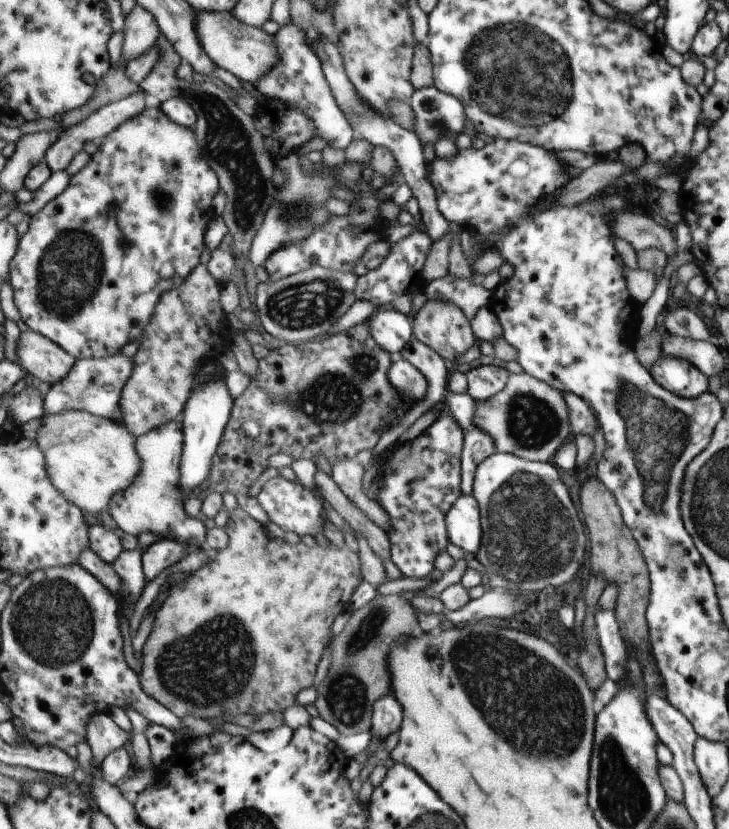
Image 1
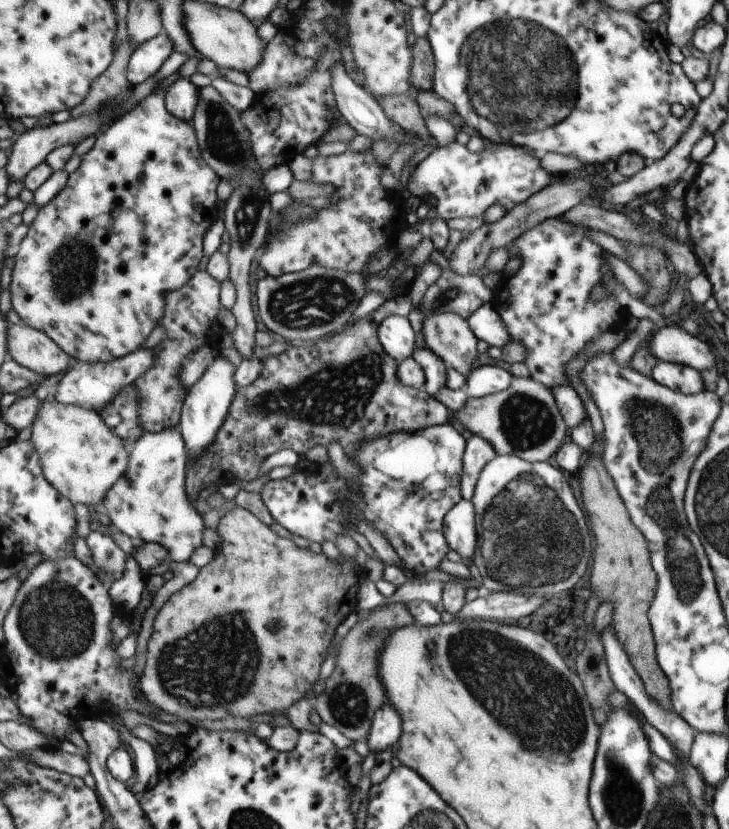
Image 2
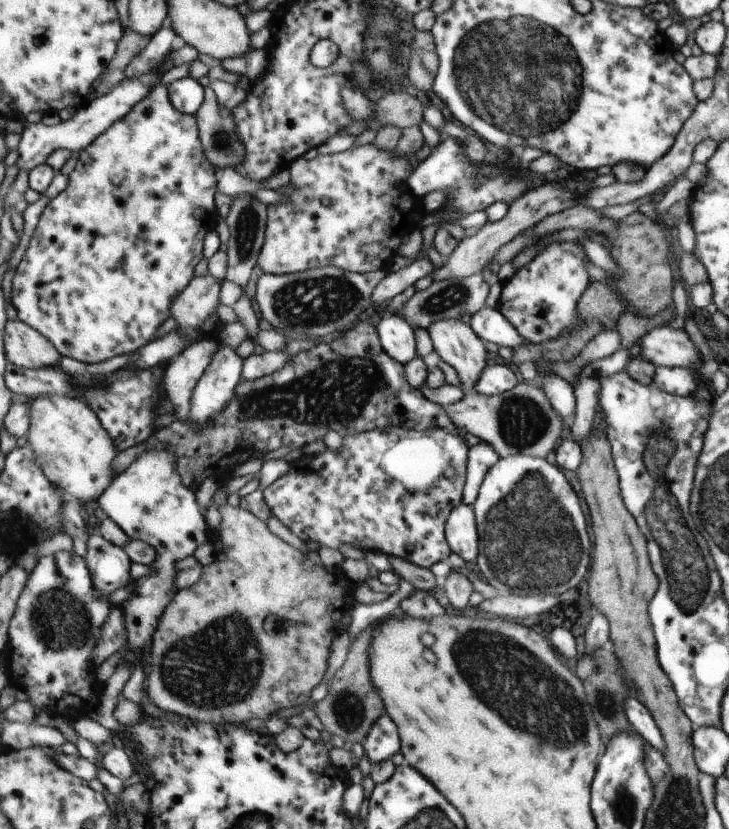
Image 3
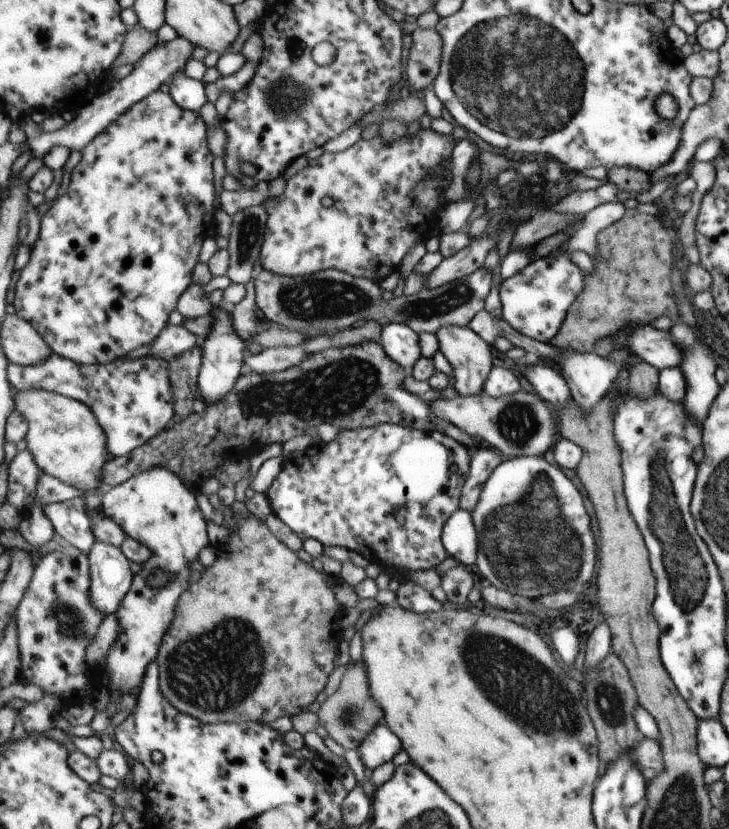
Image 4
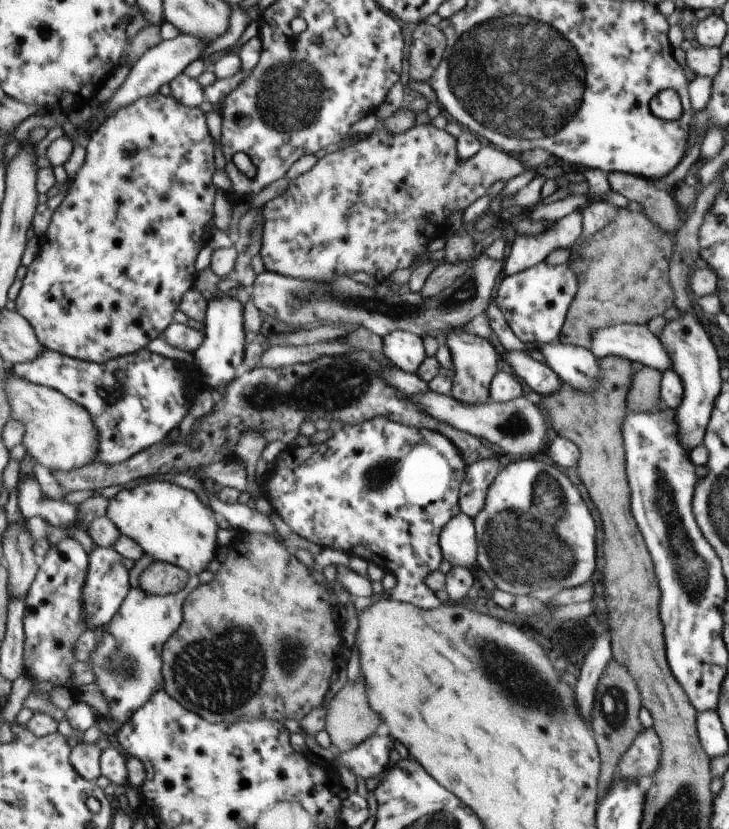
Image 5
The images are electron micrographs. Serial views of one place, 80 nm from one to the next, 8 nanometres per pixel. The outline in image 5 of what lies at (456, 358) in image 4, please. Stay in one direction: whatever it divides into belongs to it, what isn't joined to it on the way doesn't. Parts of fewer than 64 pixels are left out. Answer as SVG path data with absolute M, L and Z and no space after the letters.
M463 329L449 330L449 332L443 333L443 337L443 342L451 355L454 371L453 377L450 378L449 395L466 405L475 405L489 400L488 388L491 386L491 380L497 370L497 366L495 366L497 354L491 348L491 344L487 342L487 339L471 335Z

